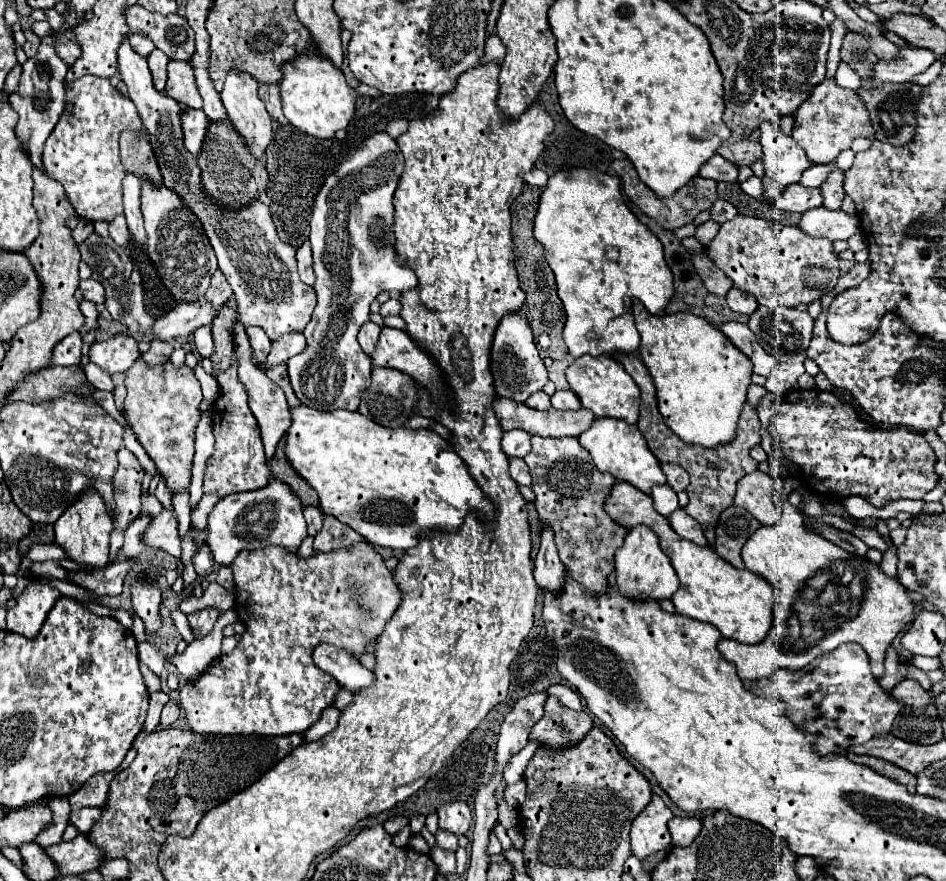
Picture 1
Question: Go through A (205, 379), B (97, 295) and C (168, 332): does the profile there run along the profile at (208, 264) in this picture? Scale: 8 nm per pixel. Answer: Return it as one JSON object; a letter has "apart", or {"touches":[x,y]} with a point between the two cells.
{"A":"apart","B":"apart","C":{"touches":[190,301]}}

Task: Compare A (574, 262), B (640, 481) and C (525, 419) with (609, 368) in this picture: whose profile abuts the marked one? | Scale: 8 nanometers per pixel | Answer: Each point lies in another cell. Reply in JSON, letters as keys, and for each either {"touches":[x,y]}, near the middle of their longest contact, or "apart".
{"A":{"touches":[592,355]},"B":{"touches":[617,418]},"C":{"touches":[590,410]}}

